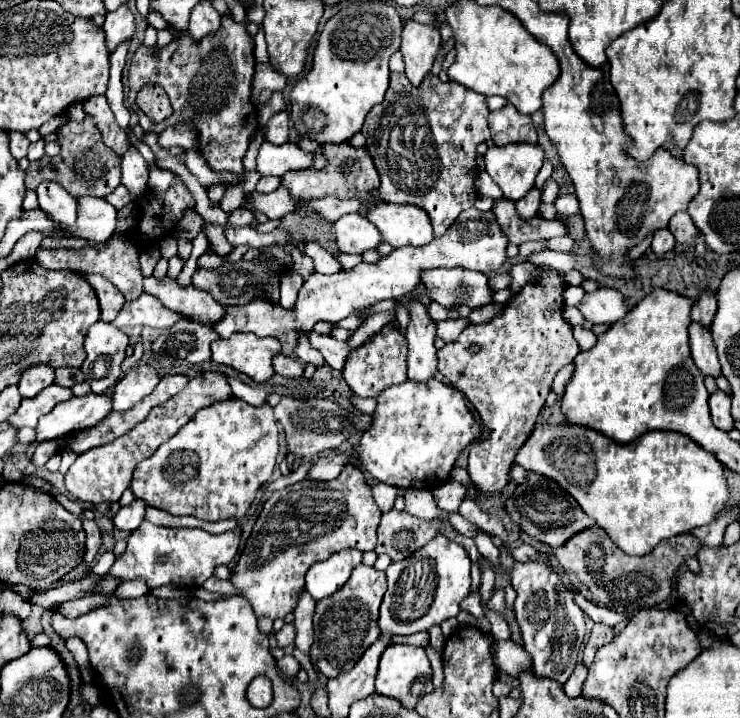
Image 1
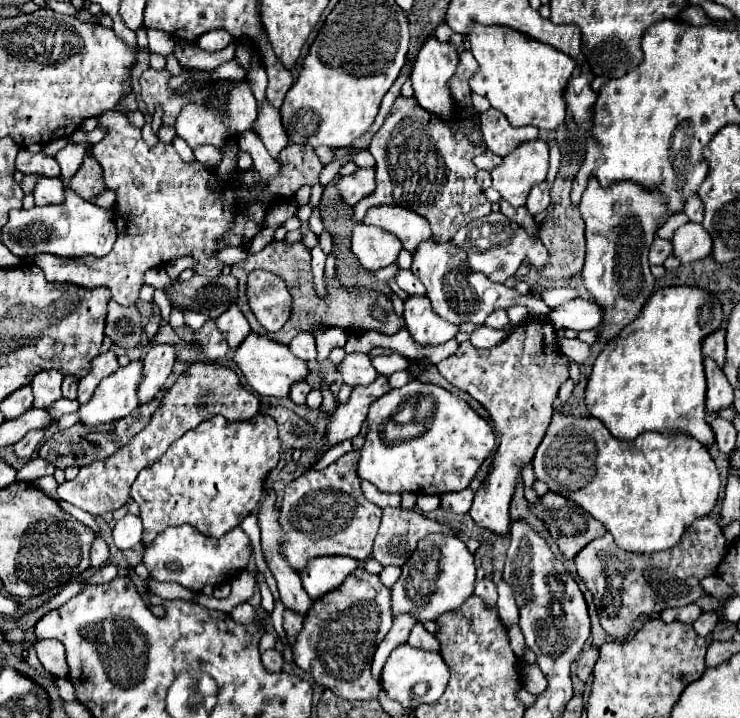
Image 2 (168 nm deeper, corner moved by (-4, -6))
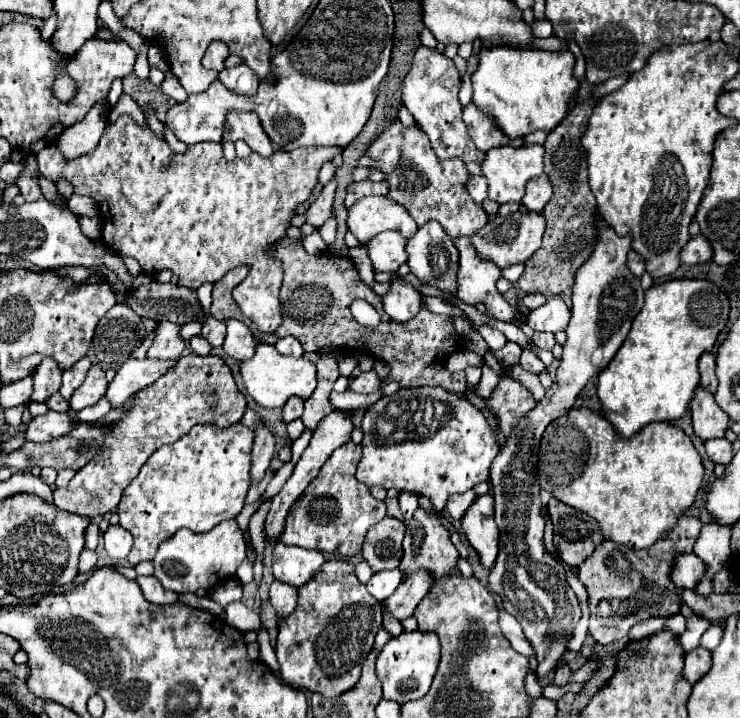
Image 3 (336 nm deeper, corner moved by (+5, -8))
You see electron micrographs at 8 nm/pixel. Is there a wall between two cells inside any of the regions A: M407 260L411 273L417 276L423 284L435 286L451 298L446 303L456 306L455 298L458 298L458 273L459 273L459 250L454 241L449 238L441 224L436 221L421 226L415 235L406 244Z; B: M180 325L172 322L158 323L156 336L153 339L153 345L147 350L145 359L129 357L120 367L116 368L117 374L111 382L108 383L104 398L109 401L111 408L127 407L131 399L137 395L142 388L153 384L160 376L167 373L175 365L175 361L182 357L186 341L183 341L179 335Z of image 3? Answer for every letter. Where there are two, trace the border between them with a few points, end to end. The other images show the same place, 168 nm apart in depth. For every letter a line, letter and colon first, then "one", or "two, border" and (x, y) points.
A: one
B: two, border (146, 358), (160, 359), (174, 361)

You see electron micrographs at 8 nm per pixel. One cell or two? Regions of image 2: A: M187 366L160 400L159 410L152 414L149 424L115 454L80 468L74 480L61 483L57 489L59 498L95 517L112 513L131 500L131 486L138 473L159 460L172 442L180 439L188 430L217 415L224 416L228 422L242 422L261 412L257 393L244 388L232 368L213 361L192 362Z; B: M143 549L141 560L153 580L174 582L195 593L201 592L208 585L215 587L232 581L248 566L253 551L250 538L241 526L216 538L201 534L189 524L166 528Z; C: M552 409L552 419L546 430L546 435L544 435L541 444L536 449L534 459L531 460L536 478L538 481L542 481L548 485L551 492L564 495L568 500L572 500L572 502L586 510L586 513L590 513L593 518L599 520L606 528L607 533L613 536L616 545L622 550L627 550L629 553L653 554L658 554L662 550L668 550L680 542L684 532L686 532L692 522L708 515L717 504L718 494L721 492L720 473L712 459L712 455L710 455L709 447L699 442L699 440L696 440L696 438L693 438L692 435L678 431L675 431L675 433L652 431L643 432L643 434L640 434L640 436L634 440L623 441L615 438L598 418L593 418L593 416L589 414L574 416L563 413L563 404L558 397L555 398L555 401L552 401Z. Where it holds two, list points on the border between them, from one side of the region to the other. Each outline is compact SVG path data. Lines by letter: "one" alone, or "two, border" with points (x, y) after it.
A: one
B: one
C: one

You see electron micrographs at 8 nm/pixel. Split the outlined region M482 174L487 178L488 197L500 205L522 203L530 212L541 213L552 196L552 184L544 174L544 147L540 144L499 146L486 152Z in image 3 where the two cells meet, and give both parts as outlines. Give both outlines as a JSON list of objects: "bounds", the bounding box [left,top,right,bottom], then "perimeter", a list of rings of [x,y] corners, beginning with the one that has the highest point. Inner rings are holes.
[{"bounds":[482,144,544,205],"perimeter":[[[540,144],[499,146],[486,152],[482,165],[482,174],[487,178],[488,197],[500,205],[521,203],[526,185],[530,180],[544,174],[544,147]]]},{"bounds":[521,174,552,213],"perimeter":[[[543,174],[527,183],[521,203],[530,212],[541,213],[543,207],[546,207],[547,202],[551,199],[551,196],[552,184],[547,175]]]}]

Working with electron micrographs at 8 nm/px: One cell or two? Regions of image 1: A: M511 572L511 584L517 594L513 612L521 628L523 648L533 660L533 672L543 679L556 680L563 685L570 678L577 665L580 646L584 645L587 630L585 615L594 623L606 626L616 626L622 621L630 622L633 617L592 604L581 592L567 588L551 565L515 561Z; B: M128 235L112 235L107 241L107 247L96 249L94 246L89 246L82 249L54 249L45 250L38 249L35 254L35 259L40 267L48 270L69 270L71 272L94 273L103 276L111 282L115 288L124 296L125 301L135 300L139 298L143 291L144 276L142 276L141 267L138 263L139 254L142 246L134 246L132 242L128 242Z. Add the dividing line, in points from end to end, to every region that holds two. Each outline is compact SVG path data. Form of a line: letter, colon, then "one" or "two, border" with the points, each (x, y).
A: two, border (571, 589), (573, 601), (585, 614)
B: one

